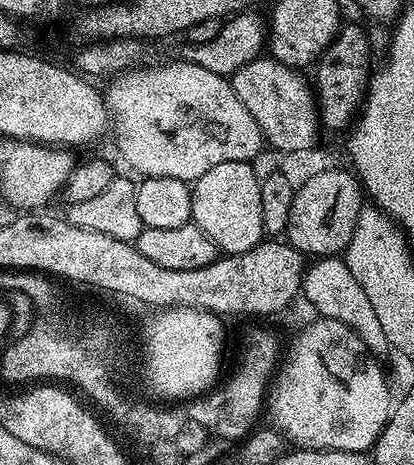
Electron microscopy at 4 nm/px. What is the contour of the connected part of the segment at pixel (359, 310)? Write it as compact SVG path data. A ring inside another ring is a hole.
M325 256L306 265L303 273L302 299L307 299L316 308L318 315L325 319L336 319L355 331L361 342L373 354L392 351L391 343L385 338L385 329L373 310L365 290L361 290L361 282L353 278L346 259L339 256Z

